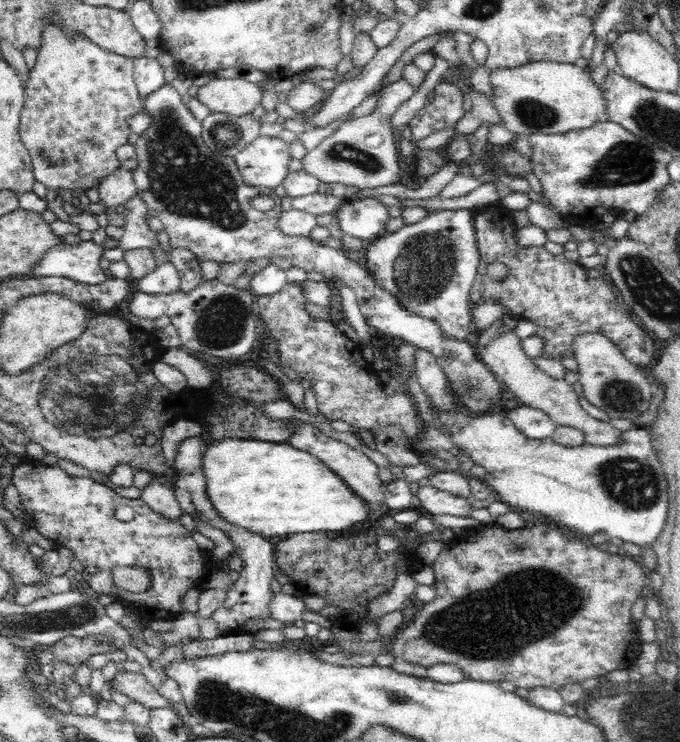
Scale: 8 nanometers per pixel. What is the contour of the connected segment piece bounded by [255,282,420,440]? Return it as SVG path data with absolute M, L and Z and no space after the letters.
M287 282L280 292L256 298L256 314L272 335L275 359L310 383L318 410L329 421L344 420L358 429L369 430L373 436L379 428L396 424L404 429L407 440L413 440L420 426L410 397L401 392L386 395L383 376L364 360L362 345L352 342L332 321L312 320L306 312L307 303L300 283Z

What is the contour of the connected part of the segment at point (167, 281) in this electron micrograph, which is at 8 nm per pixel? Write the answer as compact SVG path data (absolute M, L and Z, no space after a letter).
M170 260L158 265L138 281L138 290L146 294L172 294L180 291L180 275Z

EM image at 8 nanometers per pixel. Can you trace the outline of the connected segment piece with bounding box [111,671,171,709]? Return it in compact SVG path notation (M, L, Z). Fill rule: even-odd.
M117 672L111 688L126 694L132 701L136 701L151 709L171 708L167 701L154 686L144 677L142 672Z

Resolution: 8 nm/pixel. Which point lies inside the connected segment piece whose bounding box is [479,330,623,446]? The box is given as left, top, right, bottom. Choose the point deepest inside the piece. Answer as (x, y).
(505, 357)

